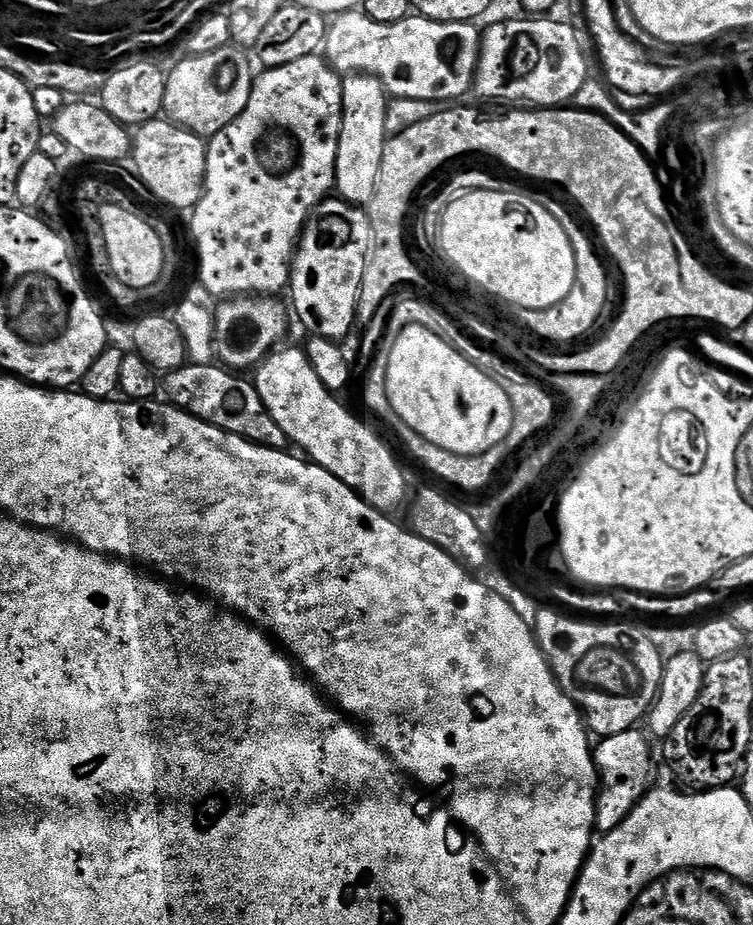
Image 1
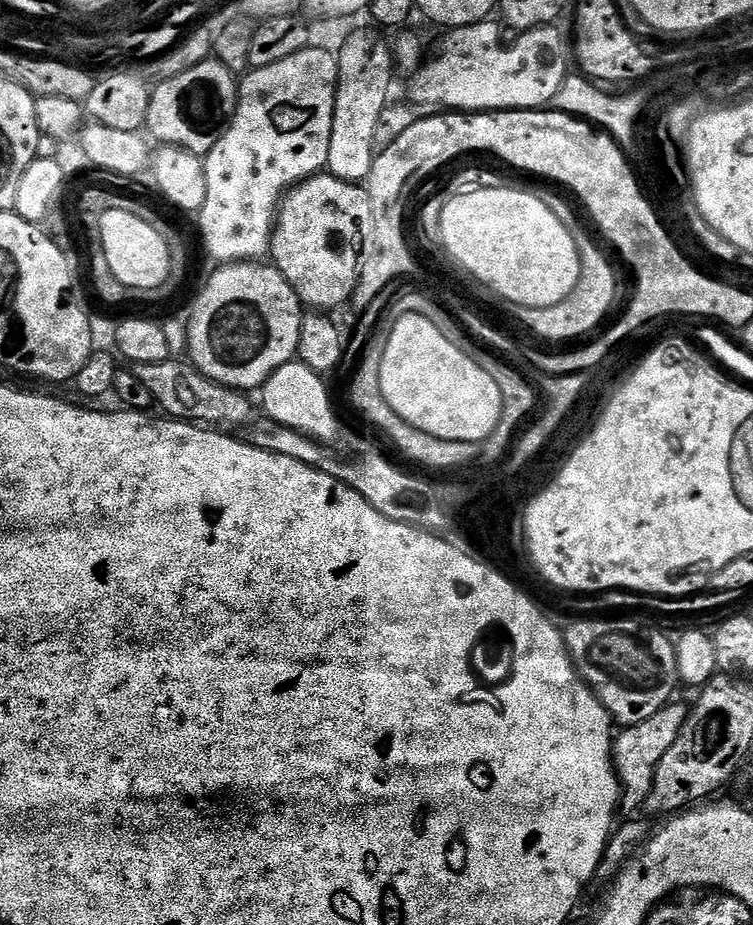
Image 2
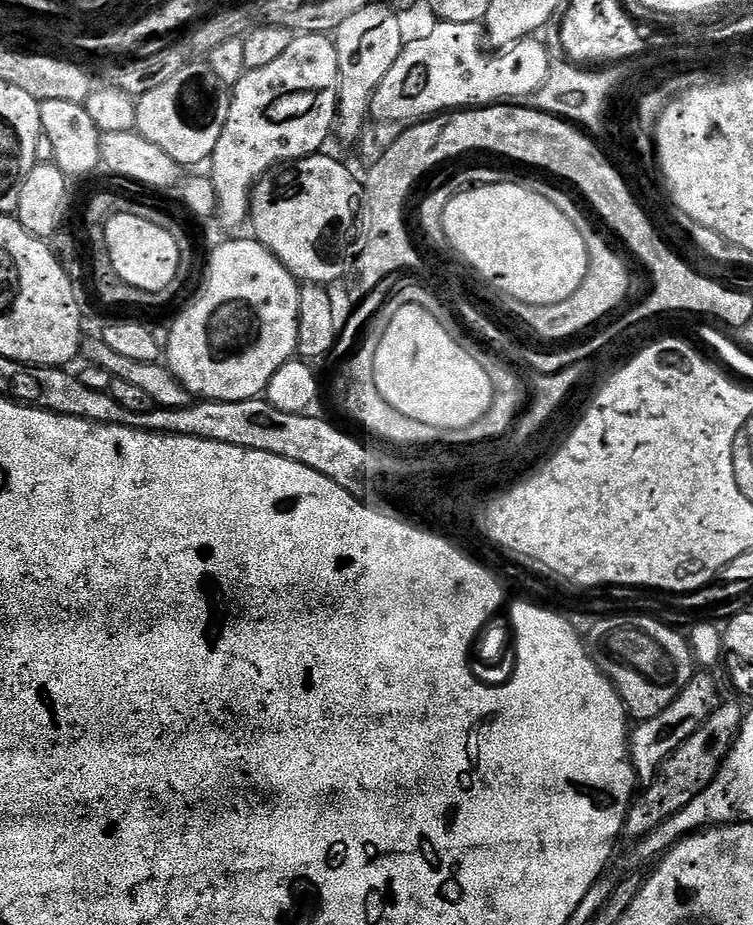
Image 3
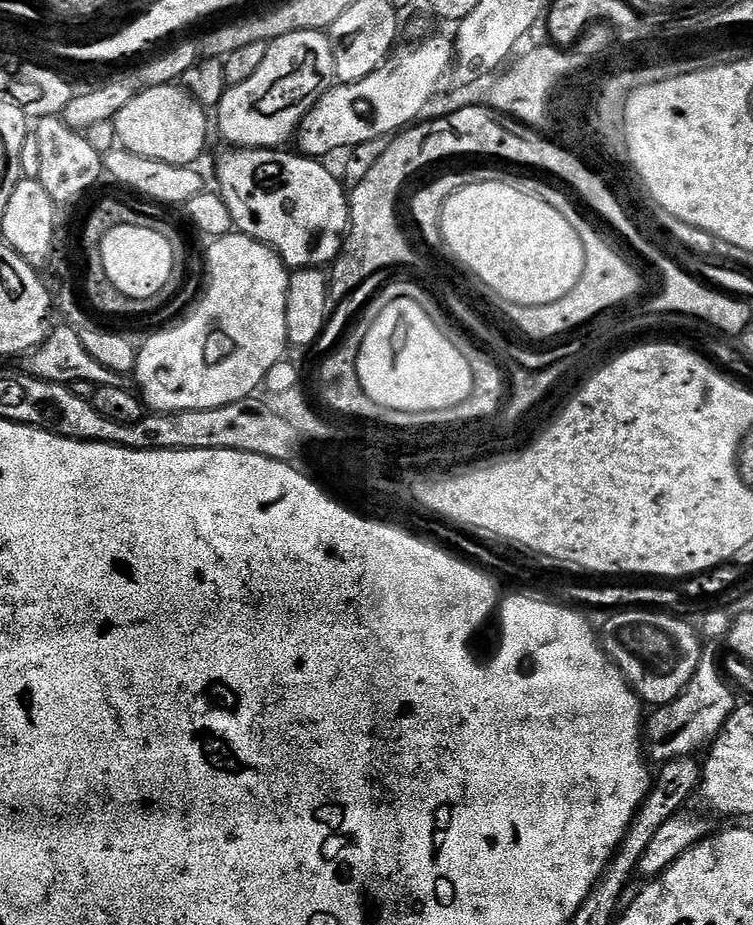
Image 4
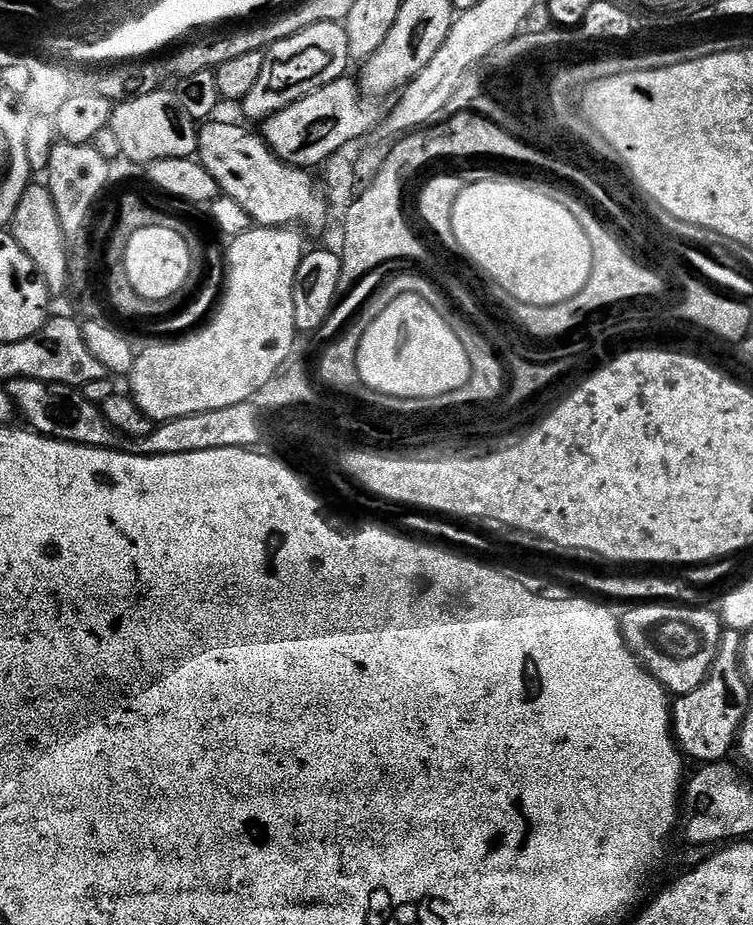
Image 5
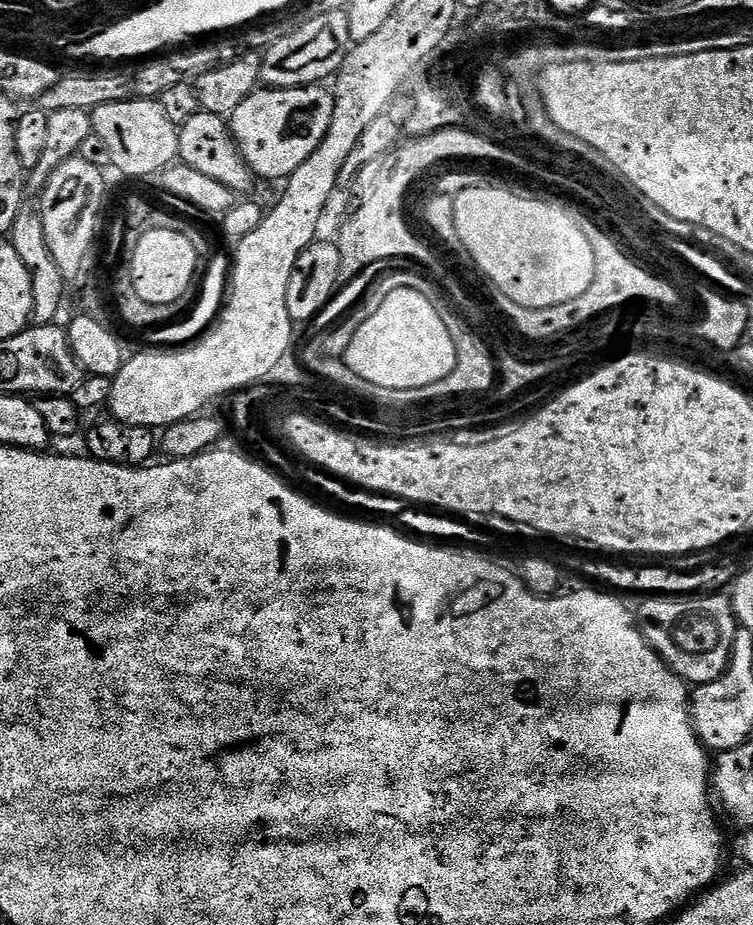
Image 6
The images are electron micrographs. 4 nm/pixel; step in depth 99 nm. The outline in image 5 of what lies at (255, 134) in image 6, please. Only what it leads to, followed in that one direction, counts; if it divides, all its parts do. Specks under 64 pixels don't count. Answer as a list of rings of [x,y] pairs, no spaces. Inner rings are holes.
[[[348,79],[330,82],[263,121],[264,141],[279,160],[285,160],[295,168],[312,170],[315,164],[327,164],[334,152],[345,146],[346,142],[367,137],[375,128],[377,131],[382,120],[382,112],[380,116],[380,108],[376,105],[379,103],[375,99],[365,98],[357,81]]]

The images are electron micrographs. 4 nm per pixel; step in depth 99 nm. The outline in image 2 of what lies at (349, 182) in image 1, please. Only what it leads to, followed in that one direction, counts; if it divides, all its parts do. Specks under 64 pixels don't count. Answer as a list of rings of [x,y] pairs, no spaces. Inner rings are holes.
[[[360,32],[352,36],[344,44],[344,49],[339,49],[340,83],[336,85],[336,105],[334,106],[334,126],[330,134],[330,154],[328,155],[327,171],[339,180],[351,184],[360,184],[367,181],[376,147],[374,146],[374,130],[378,127],[378,114],[388,107],[390,97],[388,91],[392,88],[392,68],[394,69],[394,52],[376,36],[367,36]]]

